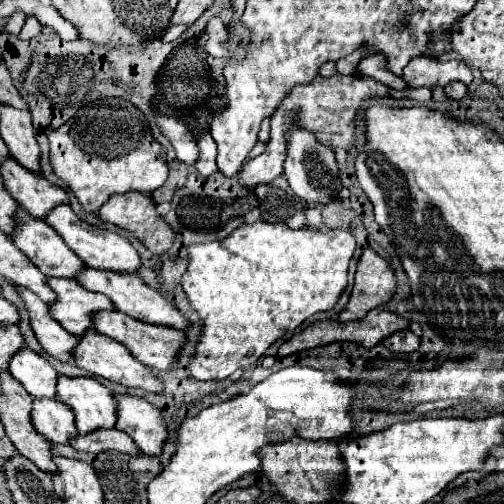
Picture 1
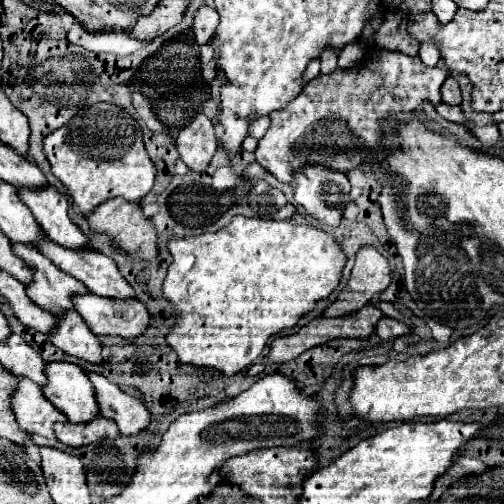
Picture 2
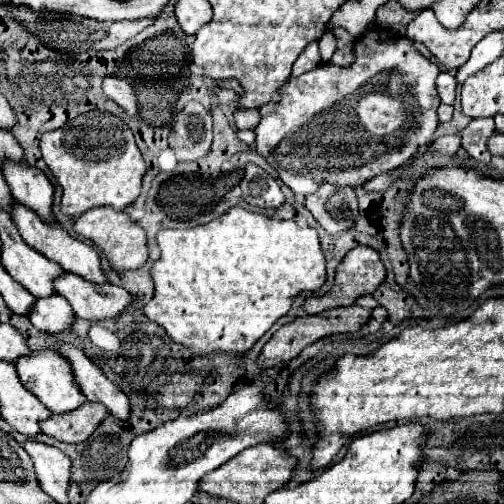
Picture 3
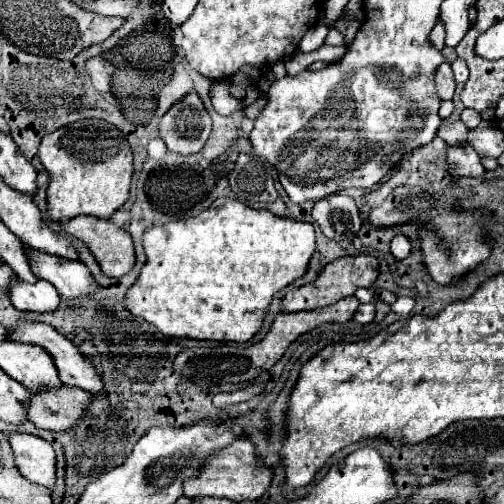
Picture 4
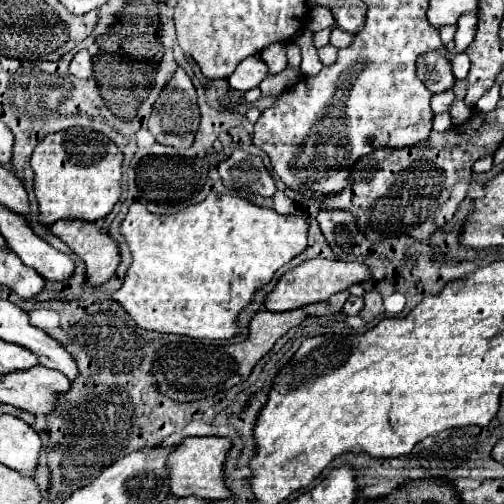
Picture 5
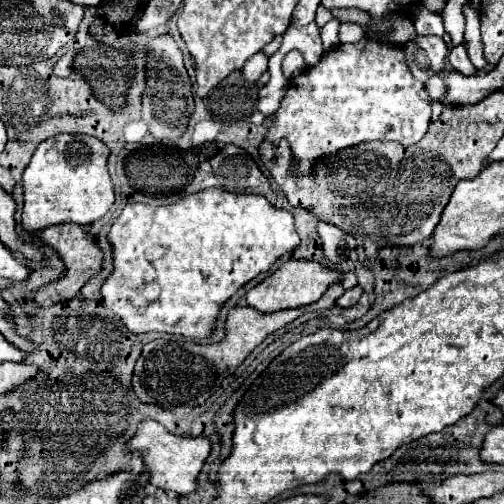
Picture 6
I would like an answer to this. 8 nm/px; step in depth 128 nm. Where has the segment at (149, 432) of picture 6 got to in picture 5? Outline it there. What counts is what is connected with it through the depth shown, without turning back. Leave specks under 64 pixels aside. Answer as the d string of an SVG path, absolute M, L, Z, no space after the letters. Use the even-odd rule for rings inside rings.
M206 436L206 438L184 438L172 454L168 454L168 484L174 496L196 496L206 500L228 498L230 492L222 480L222 464L224 456L230 448L230 440Z

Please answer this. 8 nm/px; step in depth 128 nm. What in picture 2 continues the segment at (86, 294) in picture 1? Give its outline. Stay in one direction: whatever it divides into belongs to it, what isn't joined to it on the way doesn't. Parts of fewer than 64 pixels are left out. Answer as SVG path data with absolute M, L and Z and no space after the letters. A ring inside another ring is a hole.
M12 244L12 252L20 256L32 268L32 280L26 284L26 292L34 304L58 314L72 308L70 296L88 292L74 276L68 276L56 268L48 258L44 258L36 248L28 244Z

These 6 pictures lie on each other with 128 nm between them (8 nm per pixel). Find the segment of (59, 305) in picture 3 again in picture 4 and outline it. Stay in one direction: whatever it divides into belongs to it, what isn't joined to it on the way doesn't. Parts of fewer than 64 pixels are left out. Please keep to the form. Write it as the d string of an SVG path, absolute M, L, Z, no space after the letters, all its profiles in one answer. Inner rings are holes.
M12 276L8 286L8 296L18 310L36 310L36 312L52 312L60 304L60 296L52 284L40 280L36 284L24 284L18 276Z

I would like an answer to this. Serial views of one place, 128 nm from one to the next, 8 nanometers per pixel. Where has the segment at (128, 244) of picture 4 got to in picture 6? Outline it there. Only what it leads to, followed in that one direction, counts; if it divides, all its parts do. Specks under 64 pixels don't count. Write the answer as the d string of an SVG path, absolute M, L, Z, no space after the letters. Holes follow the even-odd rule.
M74 222L50 226L50 228L42 230L38 238L40 238L40 242L42 242L44 246L50 246L50 248L60 256L60 260L62 260L64 266L66 266L64 274L62 274L58 280L54 280L54 282L50 282L50 284L46 284L46 286L42 286L42 288L36 292L34 304L36 304L38 308L48 308L48 306L54 306L54 304L58 304L58 302L70 300L70 298L74 298L74 296L80 292L80 288L86 284L86 280L100 270L102 252L98 250L94 238L88 236L88 232L86 232L80 224L74 224Z

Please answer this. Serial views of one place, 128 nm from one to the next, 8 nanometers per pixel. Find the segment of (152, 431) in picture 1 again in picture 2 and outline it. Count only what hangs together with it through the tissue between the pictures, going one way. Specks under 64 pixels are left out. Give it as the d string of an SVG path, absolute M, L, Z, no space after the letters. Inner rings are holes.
M86 370L86 374L90 376L90 382L94 386L100 414L106 418L112 418L118 424L122 434L136 436L150 424L150 418L148 418L150 412L138 398L128 396L98 372Z

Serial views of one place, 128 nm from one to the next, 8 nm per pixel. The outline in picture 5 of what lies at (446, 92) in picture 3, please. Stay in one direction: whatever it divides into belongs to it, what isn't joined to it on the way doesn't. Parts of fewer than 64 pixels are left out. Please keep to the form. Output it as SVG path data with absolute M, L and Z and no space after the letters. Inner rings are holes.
M428 52L420 56L416 62L416 72L422 84L432 92L444 92L454 86L454 76L452 76L452 64L444 56L444 52Z

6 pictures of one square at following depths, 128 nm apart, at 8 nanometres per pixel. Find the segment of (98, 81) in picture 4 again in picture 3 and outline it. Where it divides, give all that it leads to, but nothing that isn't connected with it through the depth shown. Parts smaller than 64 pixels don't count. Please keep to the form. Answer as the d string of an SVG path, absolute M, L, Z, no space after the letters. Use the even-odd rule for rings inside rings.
M106 76L104 82L102 82L102 90L104 90L106 98L114 100L126 114L130 114L130 116L136 116L136 114L138 114L134 90L132 90L130 82L126 82L124 78Z

